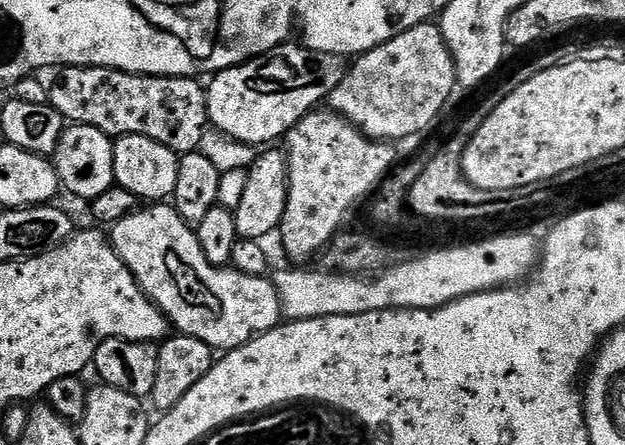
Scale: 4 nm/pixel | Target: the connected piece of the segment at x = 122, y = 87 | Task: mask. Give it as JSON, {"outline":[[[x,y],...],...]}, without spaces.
{"outline":[[[64,66],[47,68],[44,72],[46,103],[62,115],[63,121],[71,125],[83,124],[100,130],[111,138],[119,136],[143,136],[152,138],[172,151],[185,154],[197,152],[200,138],[208,130],[206,115],[206,88],[197,79],[189,76],[141,76],[131,72],[121,72],[115,68],[81,68]]]}

